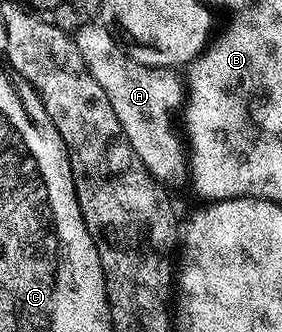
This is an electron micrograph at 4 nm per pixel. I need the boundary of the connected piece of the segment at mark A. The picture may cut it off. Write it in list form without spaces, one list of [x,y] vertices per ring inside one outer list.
[[[94,20],[85,26],[81,26],[75,32],[75,41],[91,76],[99,80],[103,92],[107,92],[107,100],[111,100],[111,108],[115,108],[115,116],[119,116],[119,124],[139,160],[149,169],[151,174],[162,184],[177,182],[184,179],[187,174],[187,146],[182,135],[173,131],[173,113],[182,109],[187,98],[187,87],[180,73],[169,68],[154,68],[139,64],[121,45],[115,37],[112,29],[100,21]]]

